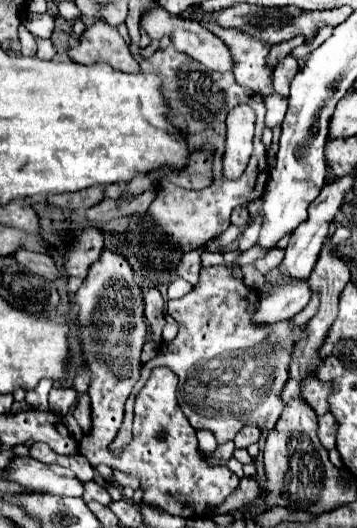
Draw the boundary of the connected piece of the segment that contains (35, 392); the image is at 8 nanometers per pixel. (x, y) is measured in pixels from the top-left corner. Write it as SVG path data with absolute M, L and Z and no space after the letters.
M43 379L35 389L27 391L25 401L27 401L31 407L37 407L37 409L49 409L49 407L47 407L47 395L49 395L51 387L53 387L53 381Z

